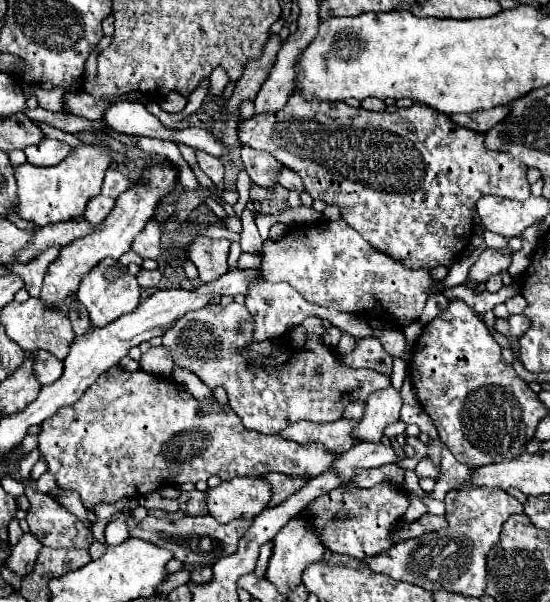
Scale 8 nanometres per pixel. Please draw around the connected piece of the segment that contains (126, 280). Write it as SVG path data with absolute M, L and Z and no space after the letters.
M105 258L81 280L79 290L77 290L77 300L89 310L91 324L99 328L117 320L119 316L127 312L133 312L141 300L141 286L137 284L137 278L129 274L127 266L123 266L119 260Z

